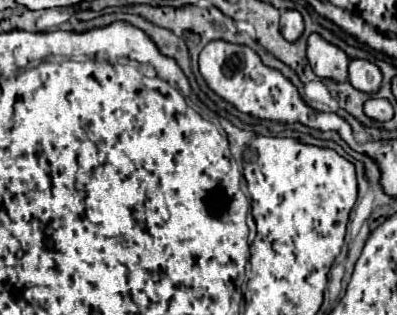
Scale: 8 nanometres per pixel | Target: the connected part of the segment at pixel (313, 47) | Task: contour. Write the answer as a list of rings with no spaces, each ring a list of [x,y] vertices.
[[[320,35],[308,37],[308,61],[312,71],[322,79],[334,79],[338,83],[348,81],[348,57],[338,47],[330,45]]]

